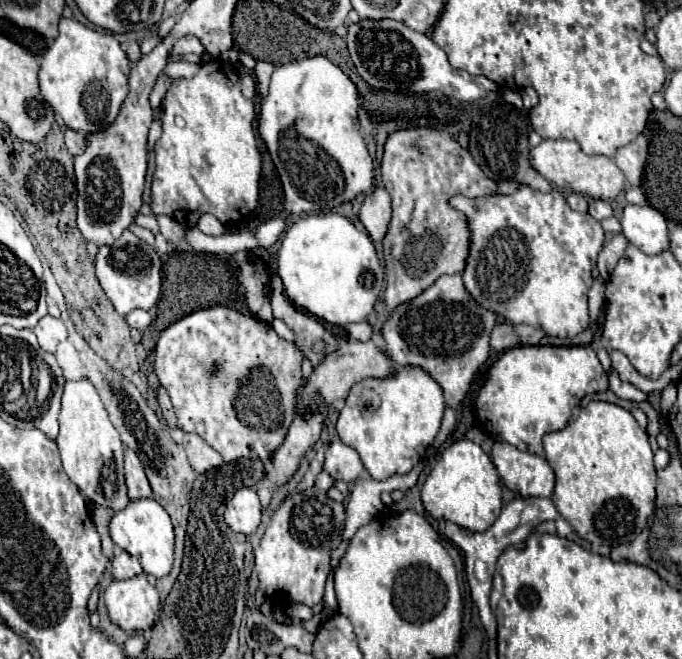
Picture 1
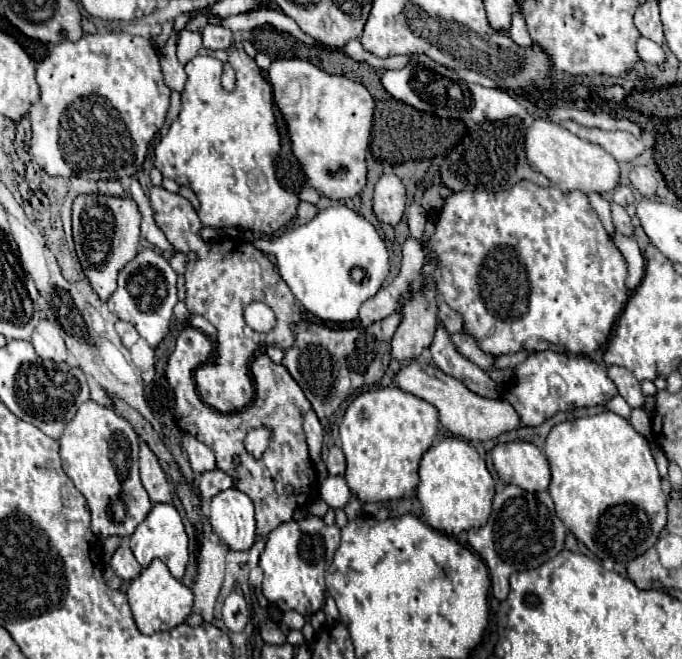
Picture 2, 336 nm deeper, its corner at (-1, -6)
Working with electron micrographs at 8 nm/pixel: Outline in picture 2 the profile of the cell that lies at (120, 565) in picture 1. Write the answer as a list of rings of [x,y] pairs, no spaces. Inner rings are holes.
[[[125,543],[115,551],[115,555],[111,559],[111,567],[113,567],[115,575],[123,581],[131,581],[141,573],[141,565],[137,563],[133,551]]]

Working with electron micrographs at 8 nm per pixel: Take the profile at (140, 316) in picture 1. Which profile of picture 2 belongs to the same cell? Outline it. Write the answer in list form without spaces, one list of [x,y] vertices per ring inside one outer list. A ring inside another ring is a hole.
[[[117,321],[115,323],[115,331],[119,333],[121,341],[125,347],[131,347],[137,339],[139,339],[139,333],[135,331],[135,327],[131,323],[125,323],[125,321]]]

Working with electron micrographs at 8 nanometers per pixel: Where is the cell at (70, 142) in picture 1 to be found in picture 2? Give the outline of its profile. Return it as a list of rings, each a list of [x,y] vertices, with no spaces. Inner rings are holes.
[[[99,181],[97,185],[99,185],[99,191],[101,191],[103,195],[113,195],[113,197],[125,197],[125,195],[127,195],[127,193],[123,191],[123,187],[121,187],[119,181]]]

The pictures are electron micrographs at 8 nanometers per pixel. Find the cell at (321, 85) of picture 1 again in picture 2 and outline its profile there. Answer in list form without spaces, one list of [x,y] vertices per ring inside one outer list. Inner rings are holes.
[[[273,59],[271,67],[267,71],[269,81],[273,85],[275,103],[285,115],[289,137],[293,143],[293,155],[303,165],[303,171],[309,179],[309,183],[329,199],[349,199],[361,193],[365,187],[365,155],[369,149],[369,135],[373,127],[373,107],[375,101],[369,95],[369,91],[343,75],[329,75],[309,61],[303,59]]]

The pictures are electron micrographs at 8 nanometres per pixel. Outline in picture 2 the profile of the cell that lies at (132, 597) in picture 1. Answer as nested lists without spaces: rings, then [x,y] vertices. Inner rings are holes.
[[[155,559],[149,567],[145,567],[141,571],[141,575],[137,579],[133,579],[129,583],[127,597],[129,597],[129,605],[131,605],[139,631],[143,631],[147,635],[151,635],[153,631],[169,631],[169,629],[185,623],[185,619],[189,617],[189,613],[193,609],[193,591],[189,587],[185,587],[179,579],[175,579],[171,575],[171,571],[167,569],[167,565],[159,559]]]

